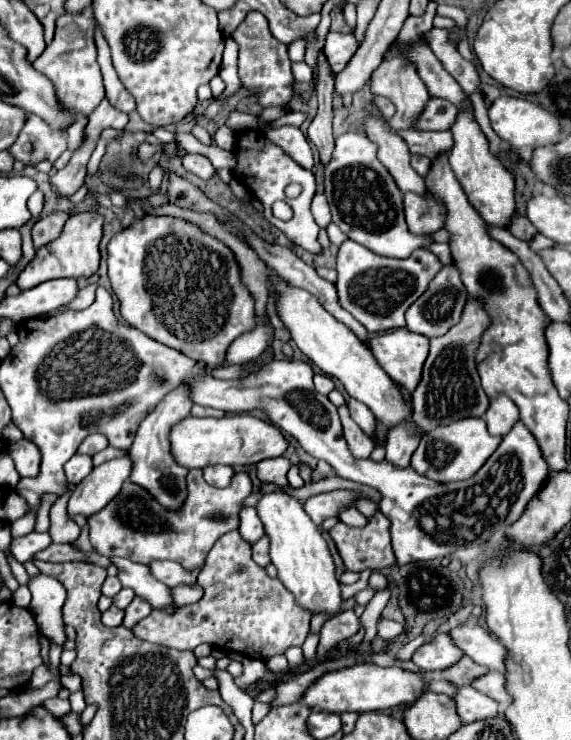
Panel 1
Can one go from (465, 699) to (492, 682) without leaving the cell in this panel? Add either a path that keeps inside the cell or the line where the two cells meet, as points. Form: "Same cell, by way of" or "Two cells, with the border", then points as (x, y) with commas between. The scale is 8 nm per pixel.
Two cells, with the border (471, 685), (478, 692), (482, 692), (482, 694), (496, 700), (501, 708)

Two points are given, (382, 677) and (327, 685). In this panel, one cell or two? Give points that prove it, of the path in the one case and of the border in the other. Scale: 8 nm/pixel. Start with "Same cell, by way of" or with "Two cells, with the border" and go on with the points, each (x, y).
Same cell, by way of (354, 675)

